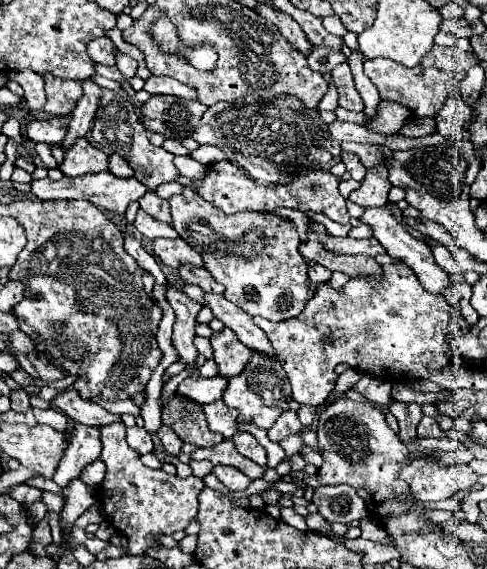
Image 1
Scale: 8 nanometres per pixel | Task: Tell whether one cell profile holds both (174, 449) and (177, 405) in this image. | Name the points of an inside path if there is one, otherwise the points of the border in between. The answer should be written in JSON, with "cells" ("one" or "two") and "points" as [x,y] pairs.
{"cells":"two","points":[[163,425],[168,426],[168,428],[172,428],[172,430],[174,430],[174,432],[180,437],[180,440],[182,440],[183,443]]}

